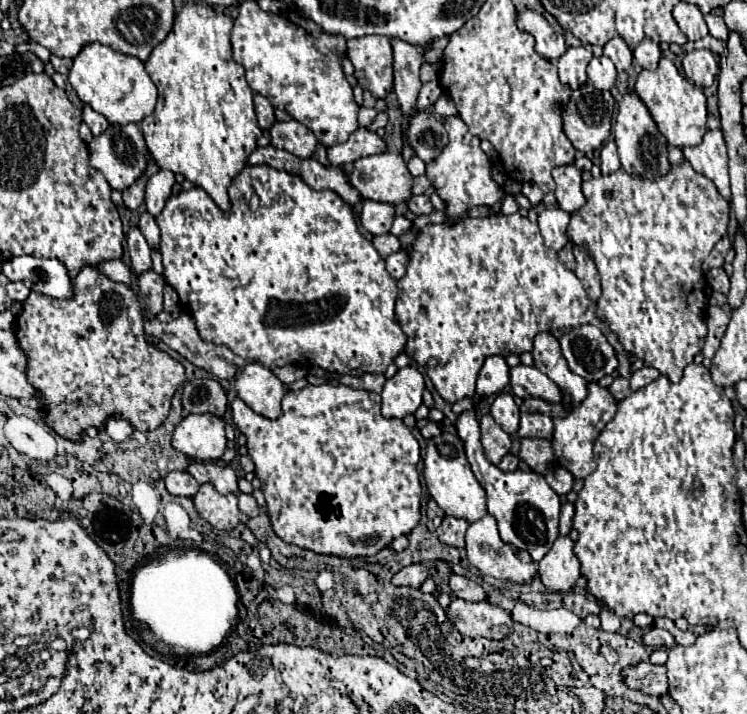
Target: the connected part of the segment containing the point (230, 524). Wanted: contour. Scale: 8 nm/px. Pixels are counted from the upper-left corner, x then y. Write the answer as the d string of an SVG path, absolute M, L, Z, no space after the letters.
M201 484L193 498L195 510L203 520L207 520L217 530L233 530L241 520L235 494L219 494L213 484Z

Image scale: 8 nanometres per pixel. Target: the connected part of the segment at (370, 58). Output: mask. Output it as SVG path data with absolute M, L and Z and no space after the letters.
M361 36L359 40L349 40L347 50L349 50L349 60L355 66L355 78L357 78L359 86L363 90L369 90L377 100L385 98L393 88L393 48L391 48L391 42L385 36Z

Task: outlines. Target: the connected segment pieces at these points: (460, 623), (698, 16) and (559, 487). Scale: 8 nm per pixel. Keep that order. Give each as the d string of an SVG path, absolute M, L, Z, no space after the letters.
M453 598L445 612L449 622L463 636L503 640L511 634L513 620L509 612L489 602L467 602L461 598Z
M679 2L675 8L673 8L673 18L677 22L677 26L685 32L685 36L689 40L699 40L703 36L709 34L707 30L707 24L703 20L703 14L699 12L699 8L695 8L693 4L687 4L687 2Z
M555 468L553 472L549 472L547 476L547 484L551 484L551 488L557 492L557 494L567 494L571 488L573 488L573 474L565 468Z

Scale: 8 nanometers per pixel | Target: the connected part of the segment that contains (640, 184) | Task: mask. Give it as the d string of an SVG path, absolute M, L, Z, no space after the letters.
M687 160L679 166L671 166L671 172L659 180L639 180L619 168L613 174L583 182L583 194L587 204L571 214L567 236L593 258L599 270L603 294L597 302L597 312L619 336L627 352L633 352L645 366L657 368L671 382L679 382L685 366L701 352L707 336L707 290L701 262L727 232L729 202L723 200L715 184L703 174L697 174Z

